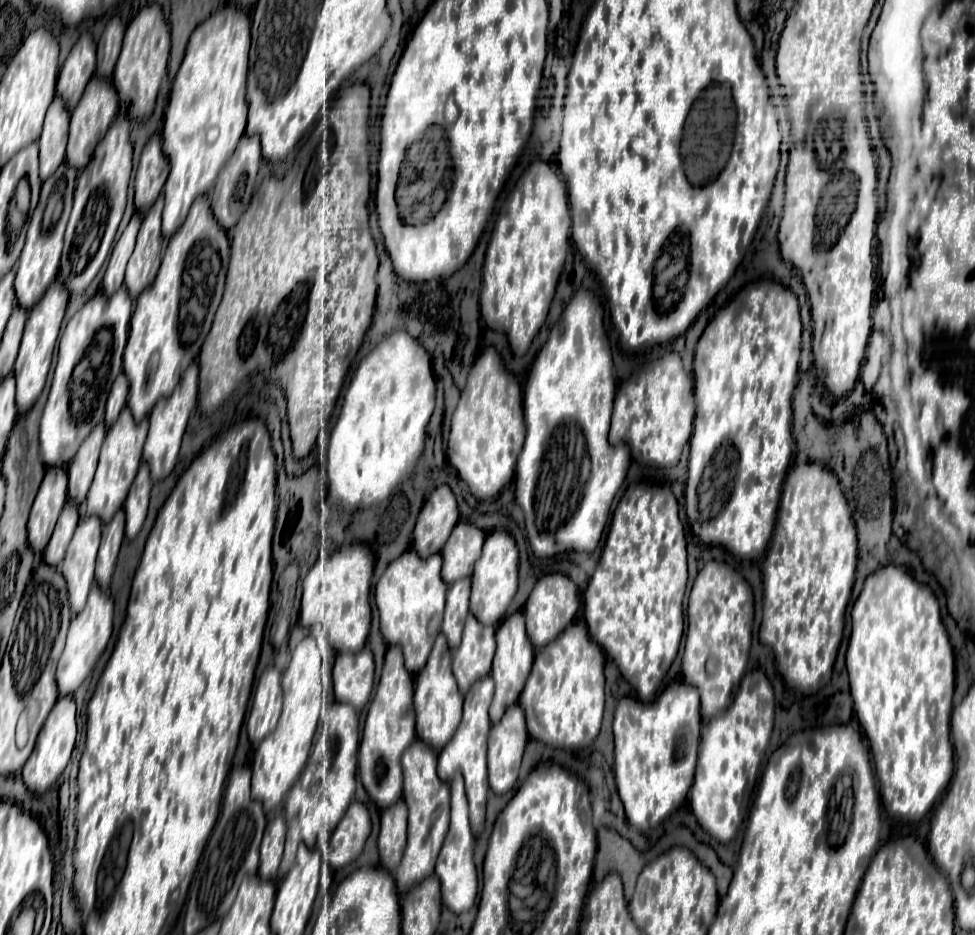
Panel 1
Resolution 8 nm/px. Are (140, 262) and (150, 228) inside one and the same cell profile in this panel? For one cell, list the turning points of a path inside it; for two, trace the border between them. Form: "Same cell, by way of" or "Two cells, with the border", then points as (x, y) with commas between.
Same cell, by way of (139, 257), (145, 234)

